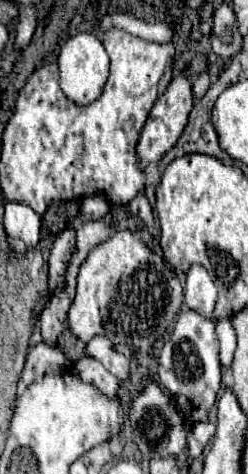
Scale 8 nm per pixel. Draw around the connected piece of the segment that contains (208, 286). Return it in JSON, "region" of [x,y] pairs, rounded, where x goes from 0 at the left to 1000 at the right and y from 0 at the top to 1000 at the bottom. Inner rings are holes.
{"region":[[[778,561],[754,574],[754,599],[746,599],[746,641],[802,658],[827,675],[875,679],[867,675],[867,641],[875,641],[875,608],[827,565]]]}

